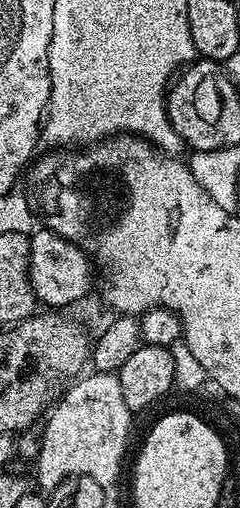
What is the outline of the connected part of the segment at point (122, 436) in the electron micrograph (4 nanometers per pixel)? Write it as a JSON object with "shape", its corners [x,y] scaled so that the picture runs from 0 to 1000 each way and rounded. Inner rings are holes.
{"shape":[[[379,730],[313,746],[188,821],[192,844],[167,850],[150,900],[163,957],[217,965],[288,937],[363,937],[454,963],[508,929],[508,904],[542,866],[542,825],[550,813],[479,734]]]}

